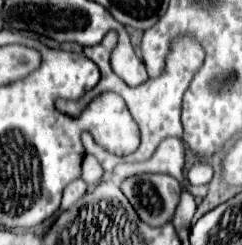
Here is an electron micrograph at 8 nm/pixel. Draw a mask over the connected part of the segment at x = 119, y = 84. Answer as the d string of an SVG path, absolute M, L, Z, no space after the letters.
M111 32L111 34L105 36L105 40L103 40L101 44L85 48L87 58L91 58L91 60L99 66L99 70L101 70L101 80L97 82L95 88L91 88L91 90L89 90L85 96L81 96L79 100L61 100L61 98L59 98L59 100L55 102L55 106L57 106L59 112L69 114L69 116L77 116L77 114L79 114L97 94L101 94L101 92L113 90L113 92L117 92L117 94L121 94L121 96L125 98L125 102L127 102L127 106L129 106L129 110L131 110L131 116L133 116L133 120L137 122L137 126L139 126L139 130L141 130L141 146L139 146L133 154L129 154L129 156L113 156L113 154L105 152L105 150L93 140L93 136L91 136L89 132L85 132L85 134L81 136L87 154L93 154L93 156L101 162L101 166L105 168L105 172L111 172L111 170L113 170L117 164L121 164L121 162L147 160L147 158L151 158L151 154L157 150L157 146L159 146L161 140L165 140L165 138L169 138L169 136L175 136L175 138L181 138L181 136L183 136L183 128L181 128L181 120L179 120L179 116L181 116L181 98L183 98L183 92L187 90L193 74L195 74L195 72L199 70L199 66L203 64L203 48L201 48L193 38L183 36L183 38L177 38L177 40L173 42L171 54L169 54L169 58L167 58L167 68L165 68L163 76L153 78L153 80L149 78L147 82L139 84L137 88L131 88L131 86L127 86L117 74L113 74L113 70L111 70L109 58L111 58L111 50L115 48L115 44L117 44L117 36Z

